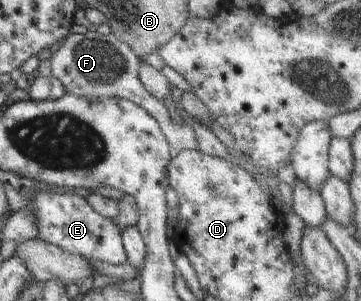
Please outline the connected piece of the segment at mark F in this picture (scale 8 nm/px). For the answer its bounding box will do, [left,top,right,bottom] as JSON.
[49,29,198,155]

